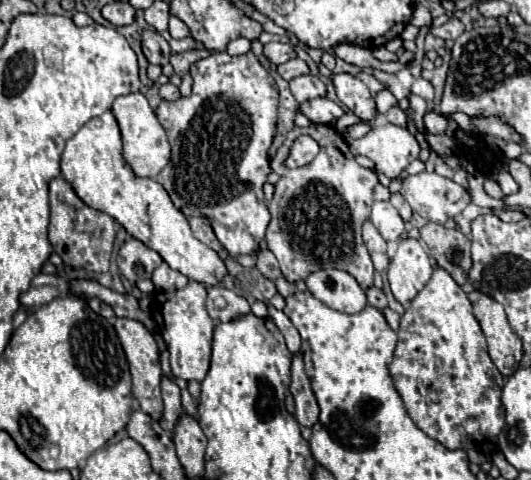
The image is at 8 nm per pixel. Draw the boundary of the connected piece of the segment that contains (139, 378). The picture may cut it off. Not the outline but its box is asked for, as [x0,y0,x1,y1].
[114,318,162,420]

